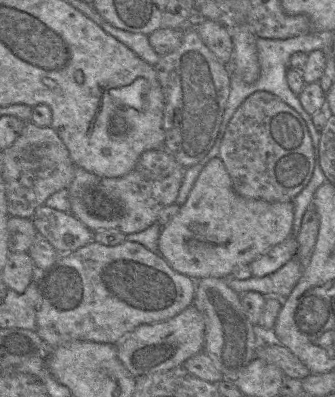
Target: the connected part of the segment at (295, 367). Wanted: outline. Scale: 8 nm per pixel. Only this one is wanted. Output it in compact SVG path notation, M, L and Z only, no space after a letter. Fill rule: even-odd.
M258 338L255 357L278 366L286 377L303 380L311 374L309 368L293 352L281 344L261 344Z

